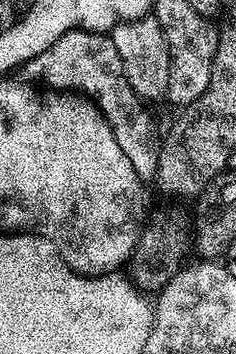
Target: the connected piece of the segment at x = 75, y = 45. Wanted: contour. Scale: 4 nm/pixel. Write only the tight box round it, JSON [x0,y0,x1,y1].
[24,29,160,183]

